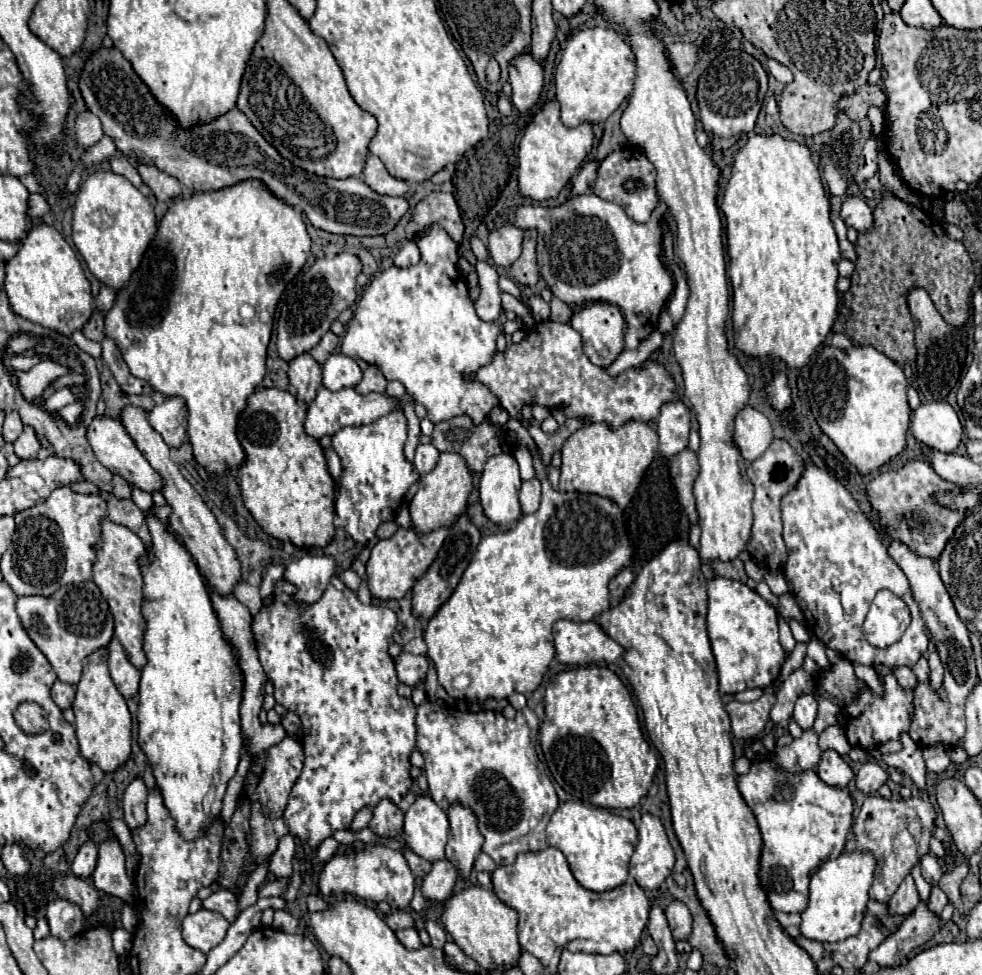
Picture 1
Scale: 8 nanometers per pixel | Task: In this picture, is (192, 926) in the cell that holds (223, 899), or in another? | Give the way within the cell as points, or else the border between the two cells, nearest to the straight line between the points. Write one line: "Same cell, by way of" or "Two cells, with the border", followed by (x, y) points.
Two cells, with the border (203, 907), (206, 910), (213, 910), (214, 912), (218, 912), (218, 914), (224, 916), (224, 918), (228, 920), (228, 922), (231, 925)

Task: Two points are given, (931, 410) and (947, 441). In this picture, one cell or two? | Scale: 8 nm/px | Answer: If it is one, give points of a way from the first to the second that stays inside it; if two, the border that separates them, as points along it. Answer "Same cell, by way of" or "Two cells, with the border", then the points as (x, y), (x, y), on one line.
Same cell, by way of (948, 424)

